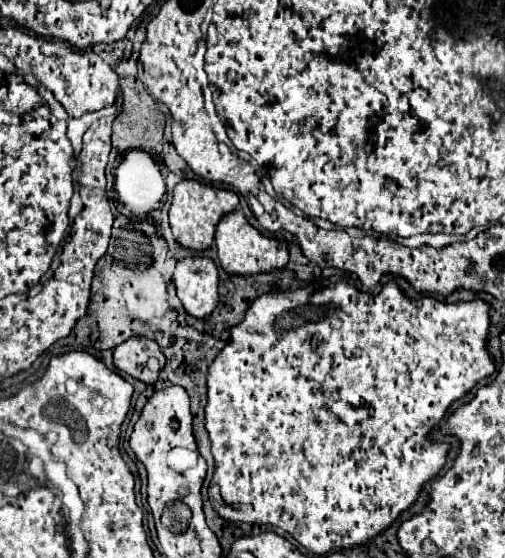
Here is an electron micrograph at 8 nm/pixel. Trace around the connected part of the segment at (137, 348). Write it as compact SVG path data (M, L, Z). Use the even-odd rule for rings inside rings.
M131 337L113 349L113 365L129 373L133 379L143 381L145 385L153 385L157 381L157 373L147 369L149 357L157 357L159 363L165 365L165 357L159 345L147 337Z

